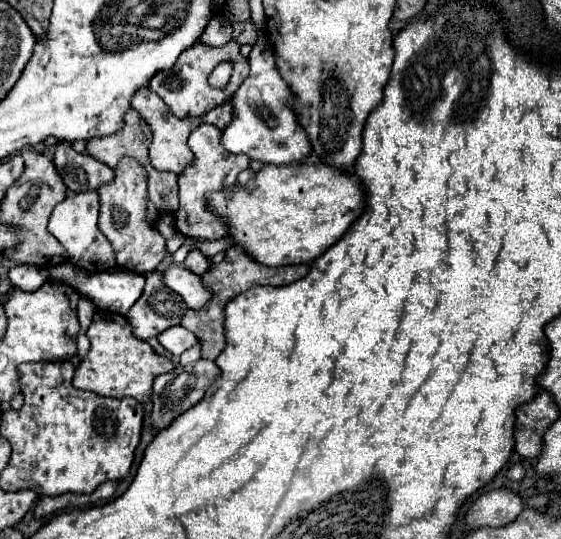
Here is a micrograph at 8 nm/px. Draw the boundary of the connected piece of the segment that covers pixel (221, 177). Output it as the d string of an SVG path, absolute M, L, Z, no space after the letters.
M201 123L191 133L189 147L195 155L195 163L189 165L189 169L185 169L185 173L179 175L179 201L181 201L181 209L187 215L187 223L185 221L179 223L179 231L183 235L195 237L195 239L221 239L227 235L229 225L221 215L217 215L209 209L207 193L215 193L215 191L233 187L237 183L237 175L249 167L251 159L245 155L227 153L221 145L221 129L215 125L209 125L209 123Z

